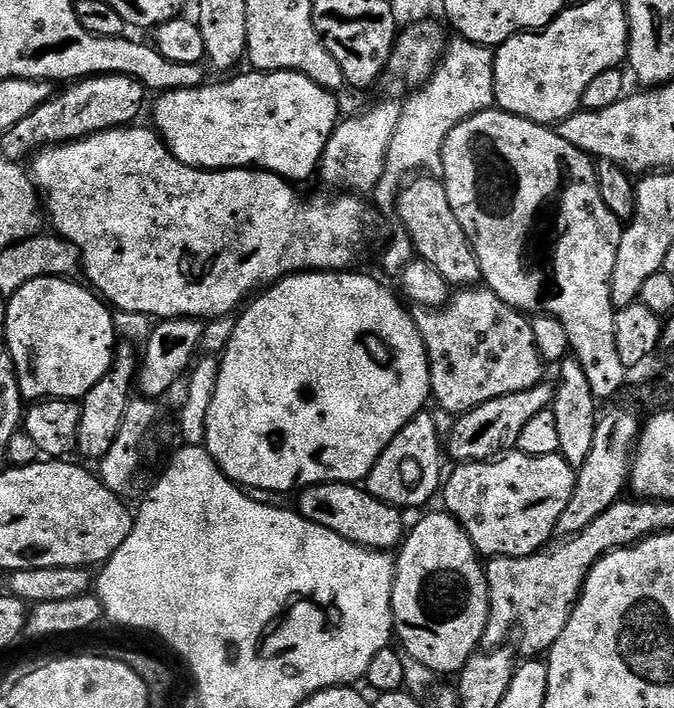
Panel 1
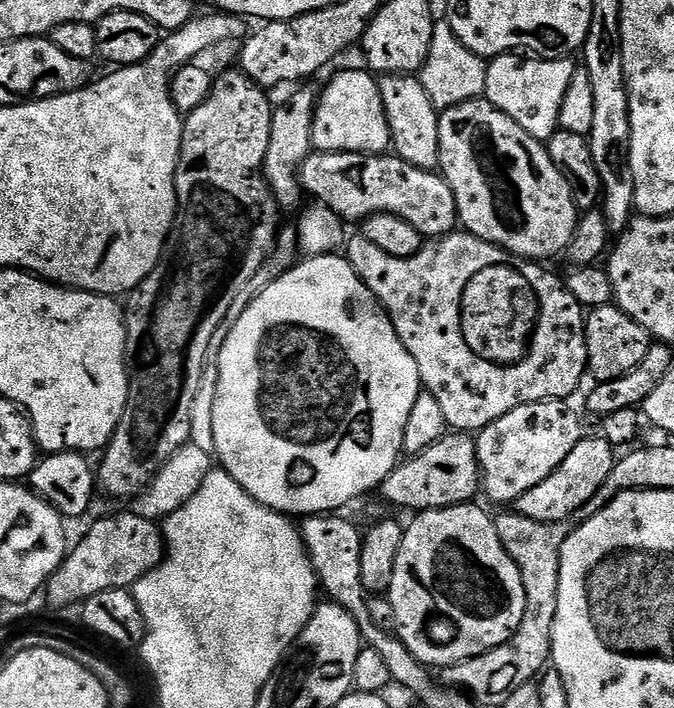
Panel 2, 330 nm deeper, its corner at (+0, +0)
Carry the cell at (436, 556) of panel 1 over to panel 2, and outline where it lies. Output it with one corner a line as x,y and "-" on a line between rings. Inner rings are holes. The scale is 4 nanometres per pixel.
469,502
419,513
414,521
414,526
404,530
402,546
398,550
398,558
394,562
394,574
386,593
386,599
388,599
389,606
392,607
392,620
396,623
395,635
400,637
406,650
410,650
410,654
414,654
416,660
432,670
449,668
452,664
460,664
463,660
481,656
489,652
491,648
502,646
515,634
518,626
522,626
522,614
526,614
526,586
522,586
522,574
518,570
514,558
510,558
510,554
506,554
506,550
498,538
495,519
491,515
488,517
478,505
479,503

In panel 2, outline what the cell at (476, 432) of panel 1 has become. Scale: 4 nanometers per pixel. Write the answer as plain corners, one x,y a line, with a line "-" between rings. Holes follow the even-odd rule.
445,434
441,440
434,442
434,446
422,450
422,454
397,463
395,470
385,478
382,493
389,505
412,507
422,513
475,501
476,492
478,496
481,488
475,439
468,434

